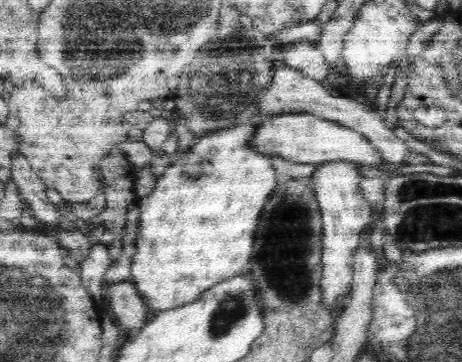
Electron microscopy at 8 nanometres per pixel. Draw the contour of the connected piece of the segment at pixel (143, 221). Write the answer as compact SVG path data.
M257 115L252 123L234 124L200 136L187 153L171 161L164 174L157 178L154 190L139 199L139 231L130 281L136 285L150 315L190 304L214 284L244 274L252 256L254 230L258 226L260 210L264 208L268 196L278 188L271 160L249 144L259 117Z

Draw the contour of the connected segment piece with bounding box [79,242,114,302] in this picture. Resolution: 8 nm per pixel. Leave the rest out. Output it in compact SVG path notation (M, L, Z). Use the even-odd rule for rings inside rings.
M98 242L91 246L90 252L79 264L81 270L79 277L83 286L96 302L102 302L102 295L105 293L105 289L102 288L104 285L102 277L112 262L114 260L110 258L107 246Z

